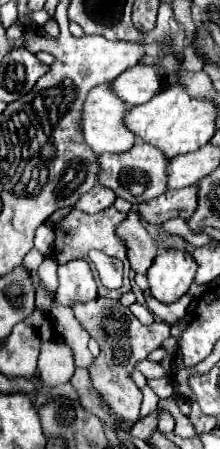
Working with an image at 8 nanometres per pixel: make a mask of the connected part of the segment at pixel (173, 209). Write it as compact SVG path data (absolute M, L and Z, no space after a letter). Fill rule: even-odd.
M186 187L180 191L164 191L160 197L150 199L138 207L140 219L152 225L162 225L168 219L182 217L188 219L196 211L196 187Z

